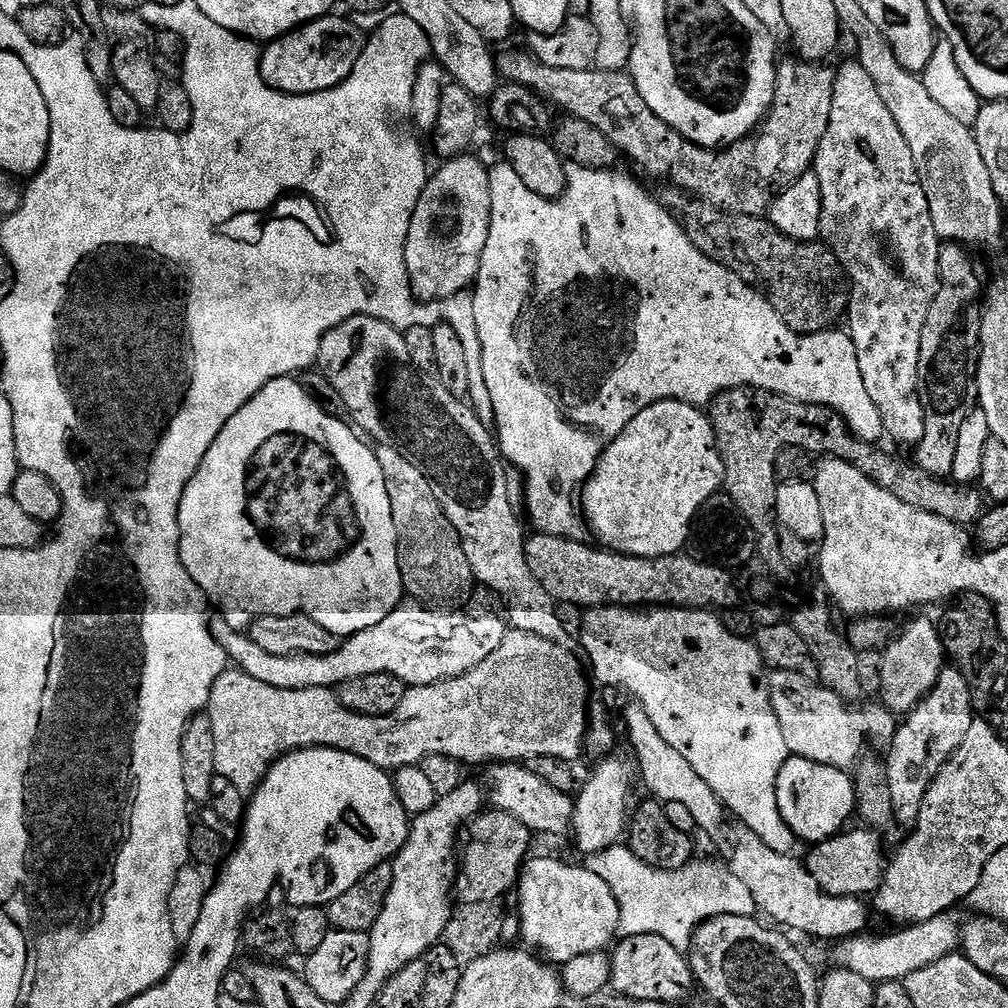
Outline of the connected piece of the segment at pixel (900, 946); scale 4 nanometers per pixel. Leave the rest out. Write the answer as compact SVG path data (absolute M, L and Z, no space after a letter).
M955 915L935 916L921 924L901 927L901 932L893 936L868 936L861 934L851 937L839 945L836 956L839 963L849 972L873 982L908 979L910 974L938 962L944 956L951 956L957 951L962 940L962 928L956 925Z

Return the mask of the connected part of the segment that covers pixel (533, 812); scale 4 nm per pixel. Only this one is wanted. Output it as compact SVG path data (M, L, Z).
M496 762L488 770L486 788L490 793L491 807L495 811L514 814L514 818L518 818L518 822L525 824L534 834L540 835L541 832L544 836L569 835L576 809L569 793L554 790L554 786L546 786L546 782L538 778L538 774L534 774L520 762Z

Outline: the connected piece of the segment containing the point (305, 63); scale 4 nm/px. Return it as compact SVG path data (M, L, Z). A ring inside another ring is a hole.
M336 15L322 16L319 20L302 24L277 40L271 41L263 49L260 58L260 73L264 81L274 90L284 92L288 96L313 96L315 92L325 92L336 88L343 80L350 78L354 66L358 66L358 58L364 53L365 41L351 19L344 17L343 20L342 17Z

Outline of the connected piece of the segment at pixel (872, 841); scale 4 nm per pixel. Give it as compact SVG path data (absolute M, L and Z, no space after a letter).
M859 826L851 832L845 830L838 836L831 836L815 845L806 859L808 873L815 878L818 886L831 896L871 897L880 888L886 871L886 856L880 849L881 837L867 827Z

